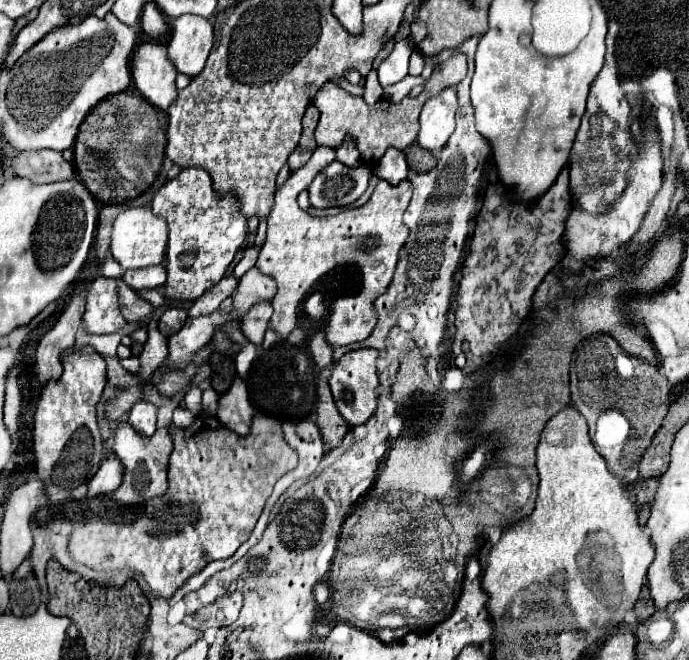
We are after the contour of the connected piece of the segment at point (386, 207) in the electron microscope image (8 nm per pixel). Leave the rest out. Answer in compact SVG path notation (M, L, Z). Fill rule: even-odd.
M318 147L310 161L292 173L282 189L276 191L274 209L268 217L268 237L260 249L256 267L276 283L276 295L272 299L274 315L270 319L270 327L276 333L288 337L296 327L302 301L312 291L320 291L328 295L328 307L336 307L340 303L340 329L334 329L334 335L328 335L328 343L342 347L364 341L376 325L372 303L390 285L396 271L398 253L410 235L402 215L408 209L414 189L408 179L400 181L398 185L390 185L388 181L380 179L372 197L362 207L344 209L338 215L314 217L298 207L296 197L332 159L332 149Z

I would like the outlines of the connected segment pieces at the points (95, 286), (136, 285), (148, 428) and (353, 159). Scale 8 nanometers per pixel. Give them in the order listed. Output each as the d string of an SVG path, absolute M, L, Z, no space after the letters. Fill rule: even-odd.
M96 277L90 285L84 323L88 333L116 333L126 325L118 305L118 281Z
M162 265L144 267L144 269L130 269L124 273L124 283L134 291L144 289L156 289L158 285L164 285L166 269Z
M142 399L142 401L132 405L128 421L138 433L152 435L156 431L156 417L158 417L158 407L152 405L150 401Z
M350 139L346 141L346 145L344 145L344 147L338 147L338 149L336 149L336 159L338 159L342 165L350 167L350 169L356 169L356 167L360 167L360 165L362 165L360 153L356 151L354 143L350 143Z

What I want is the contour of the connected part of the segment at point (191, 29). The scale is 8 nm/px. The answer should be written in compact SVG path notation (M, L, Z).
M200 17L170 19L168 57L172 57L178 73L188 77L198 75L204 69L212 43L214 31L210 21L200 21Z

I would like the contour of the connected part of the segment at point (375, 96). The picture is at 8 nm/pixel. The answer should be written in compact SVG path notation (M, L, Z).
M372 71L372 73L368 73L368 77L366 77L366 81L364 81L364 101L366 103L376 103L380 97L382 97L382 87L380 87L380 83L378 83L378 75L376 75L376 71Z

